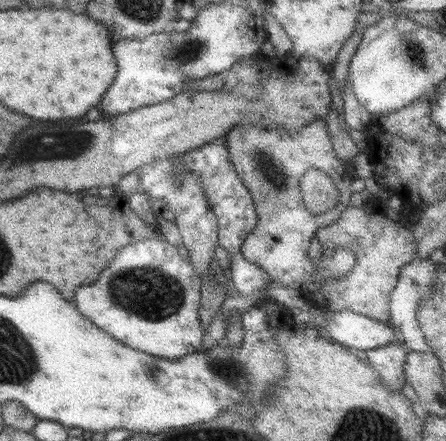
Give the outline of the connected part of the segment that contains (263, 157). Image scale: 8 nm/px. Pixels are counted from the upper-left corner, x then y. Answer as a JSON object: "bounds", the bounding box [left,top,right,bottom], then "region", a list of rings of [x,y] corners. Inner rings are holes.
{"bounds":[222,118,356,301],"region":[[[315,118],[308,121],[302,128],[296,130],[285,128],[269,129],[254,123],[237,124],[226,133],[222,142],[227,148],[229,159],[233,164],[236,174],[251,194],[257,217],[256,228],[247,237],[244,237],[241,244],[241,255],[249,263],[254,263],[257,267],[265,271],[265,273],[268,273],[271,284],[291,287],[308,298],[318,301],[318,297],[316,296],[318,285],[314,283],[314,273],[319,270],[324,275],[324,279],[329,278],[332,280],[333,278],[345,275],[356,262],[352,251],[344,249],[344,247],[336,247],[334,251],[323,253],[317,260],[310,260],[307,257],[309,241],[314,236],[315,230],[335,222],[339,218],[339,213],[343,209],[348,208],[349,196],[353,192],[351,185],[352,179],[355,177],[354,172],[351,171],[348,162],[344,162],[337,157],[330,140],[326,120]],[[308,169],[320,169],[324,171],[336,182],[337,189],[340,193],[336,207],[332,207],[330,211],[320,213],[317,216],[313,216],[306,211],[299,187],[300,177]]]}

